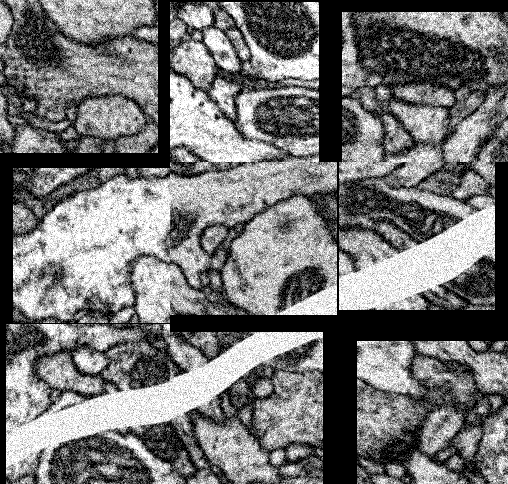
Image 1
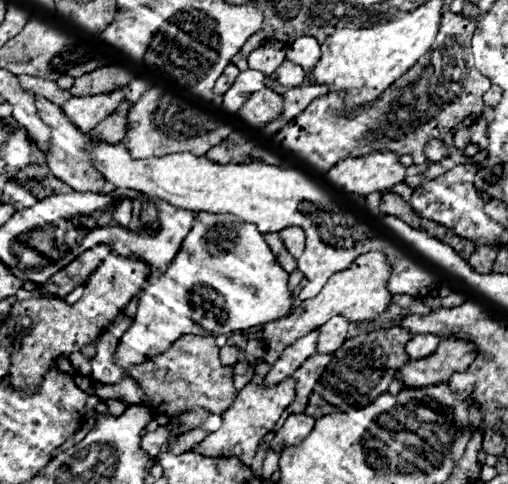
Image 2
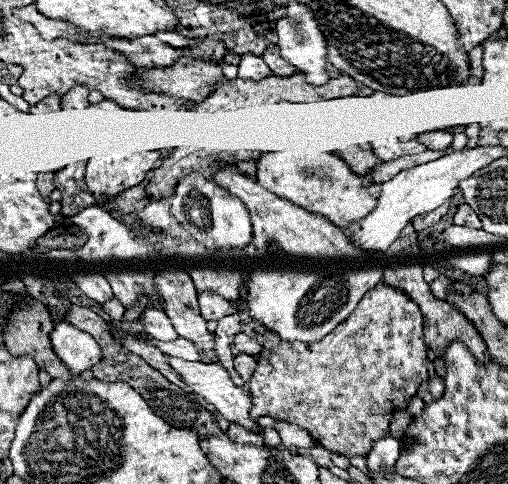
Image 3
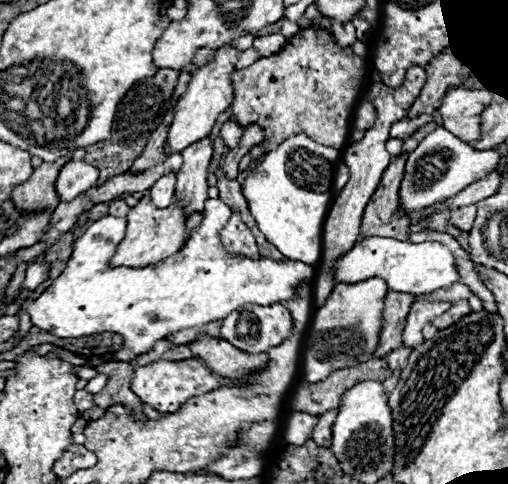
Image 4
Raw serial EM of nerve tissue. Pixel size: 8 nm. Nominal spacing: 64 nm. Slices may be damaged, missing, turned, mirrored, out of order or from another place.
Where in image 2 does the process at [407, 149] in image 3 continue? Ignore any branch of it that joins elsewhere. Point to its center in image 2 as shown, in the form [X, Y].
[84, 113]

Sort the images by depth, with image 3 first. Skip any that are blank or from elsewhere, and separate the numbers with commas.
3, 4, 1, 2

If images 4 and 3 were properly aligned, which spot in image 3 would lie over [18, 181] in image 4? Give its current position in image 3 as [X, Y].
[22, 362]

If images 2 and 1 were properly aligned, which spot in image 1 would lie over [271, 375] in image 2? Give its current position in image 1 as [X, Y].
[227, 423]

